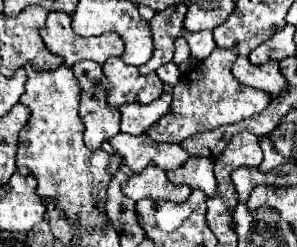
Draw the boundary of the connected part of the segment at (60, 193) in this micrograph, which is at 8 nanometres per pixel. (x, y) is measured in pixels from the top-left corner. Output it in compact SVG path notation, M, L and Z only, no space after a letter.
M24 66L24 69L27 81L19 102L28 107L30 118L20 130L16 166L26 168L38 180L38 194L42 198L54 198L74 222L84 226L108 224L108 216L104 214L104 190L112 174L122 166L122 158L106 154L104 150L92 152L84 146L84 124L78 116L80 84L72 68L60 66L56 72L34 72L32 66Z

